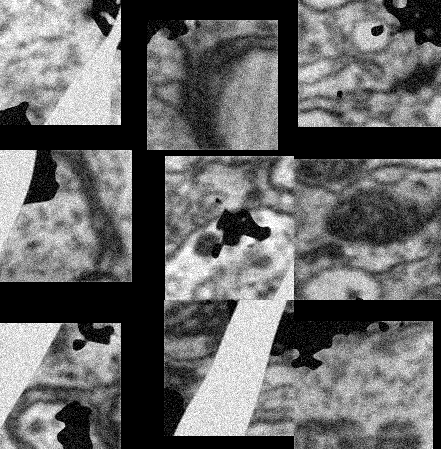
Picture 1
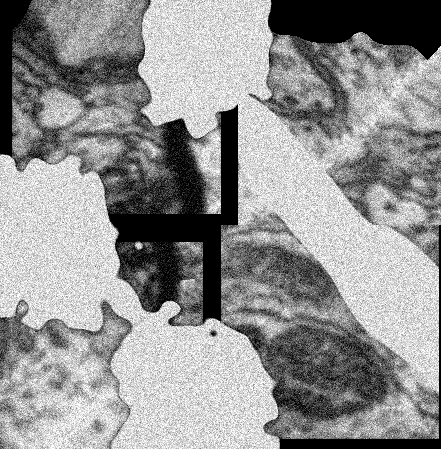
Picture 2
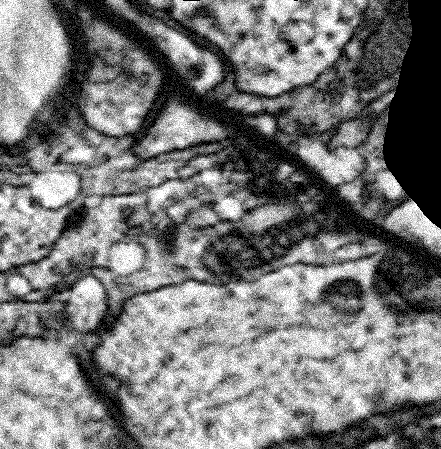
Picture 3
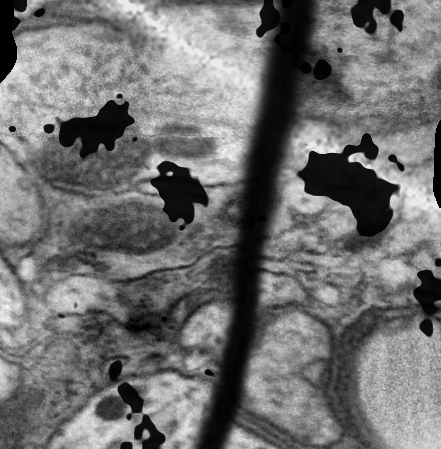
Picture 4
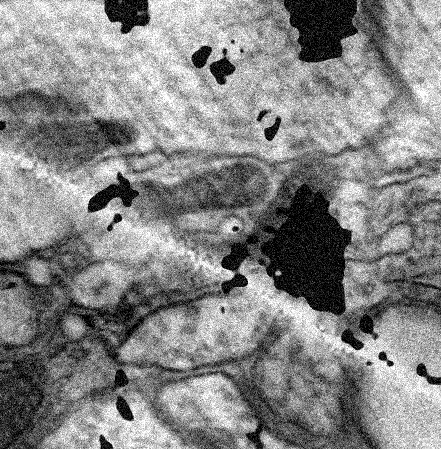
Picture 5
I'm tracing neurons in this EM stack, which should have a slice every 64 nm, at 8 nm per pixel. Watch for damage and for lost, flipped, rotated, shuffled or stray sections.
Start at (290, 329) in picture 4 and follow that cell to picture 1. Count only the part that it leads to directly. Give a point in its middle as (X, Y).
(152, 56)

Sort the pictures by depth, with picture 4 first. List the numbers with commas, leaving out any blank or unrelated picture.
4, 1, 3, 2, 5

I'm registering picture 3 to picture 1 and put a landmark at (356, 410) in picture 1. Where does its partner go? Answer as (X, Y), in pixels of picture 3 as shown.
(392, 323)

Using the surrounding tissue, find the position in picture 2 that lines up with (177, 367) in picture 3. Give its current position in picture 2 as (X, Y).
(76, 360)

